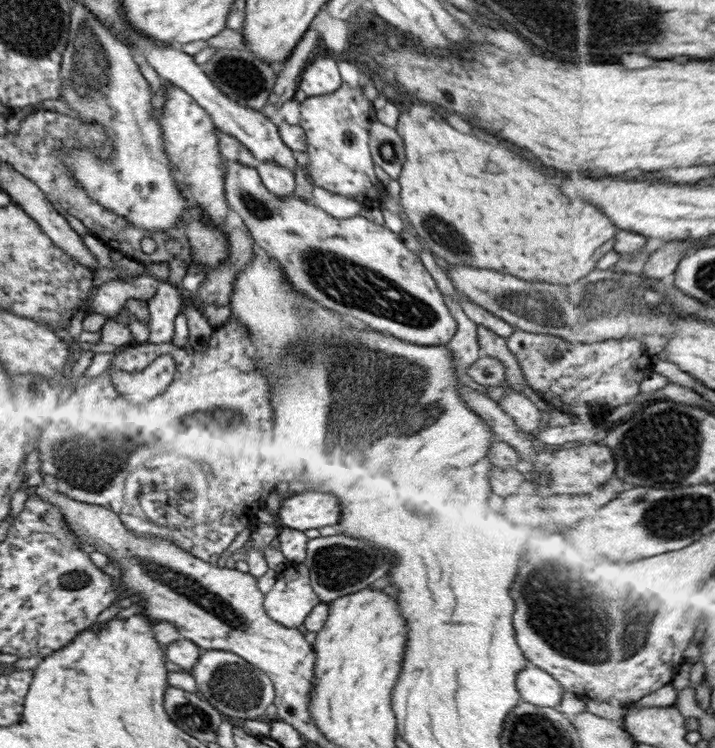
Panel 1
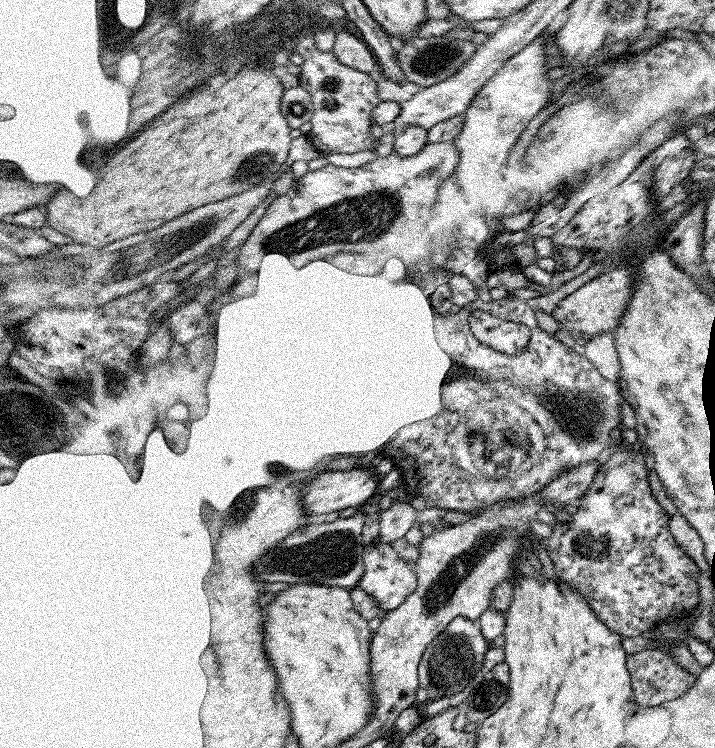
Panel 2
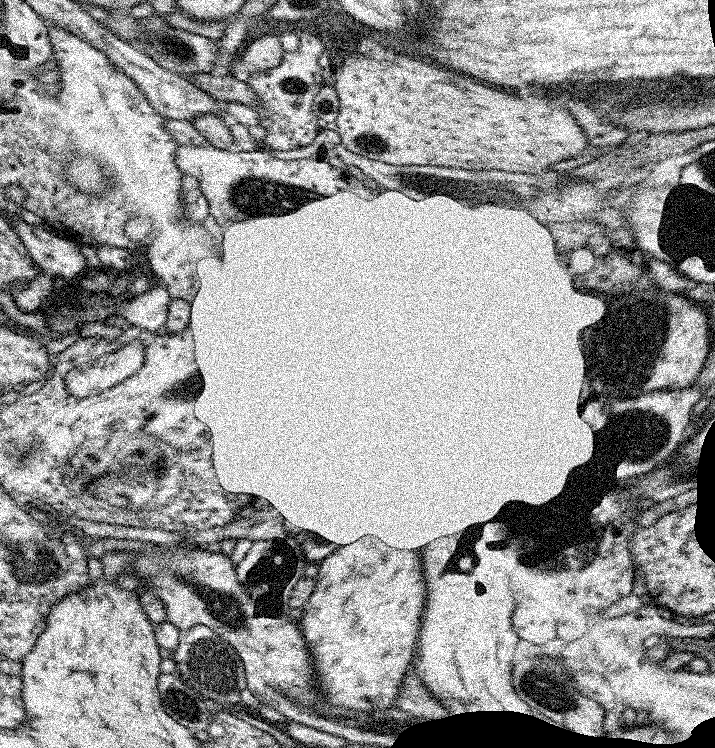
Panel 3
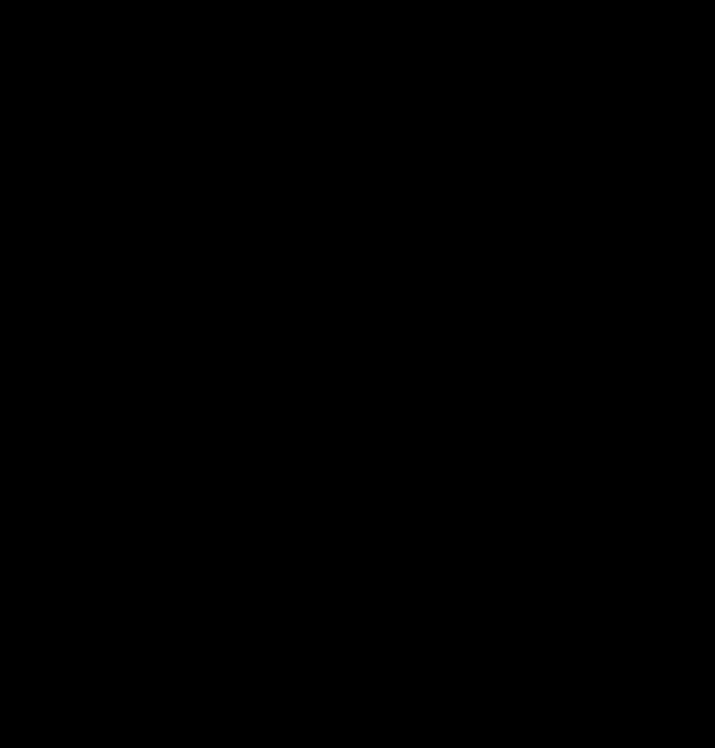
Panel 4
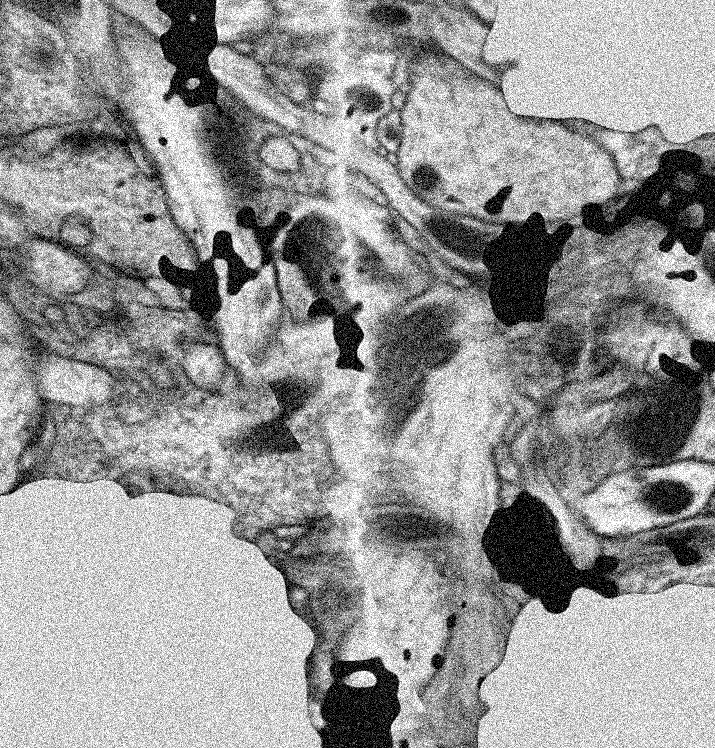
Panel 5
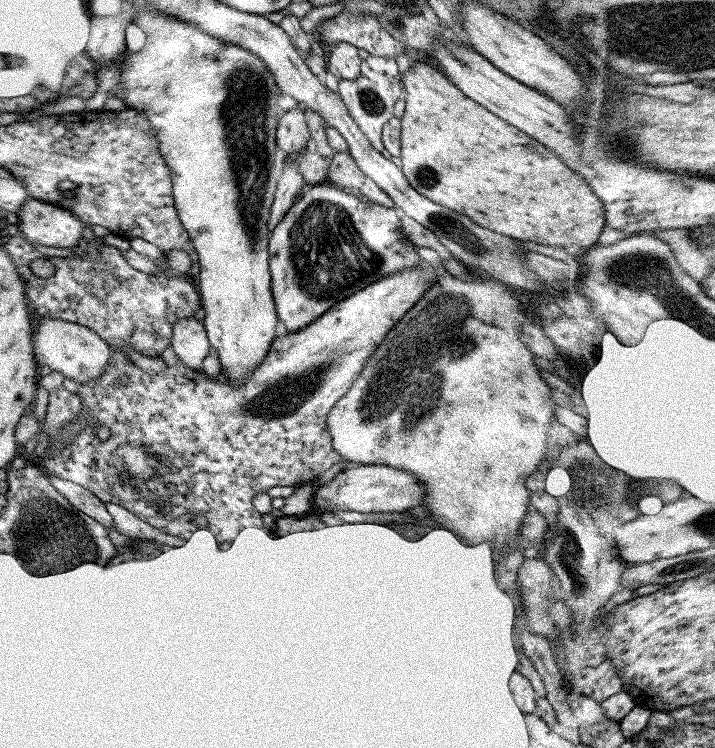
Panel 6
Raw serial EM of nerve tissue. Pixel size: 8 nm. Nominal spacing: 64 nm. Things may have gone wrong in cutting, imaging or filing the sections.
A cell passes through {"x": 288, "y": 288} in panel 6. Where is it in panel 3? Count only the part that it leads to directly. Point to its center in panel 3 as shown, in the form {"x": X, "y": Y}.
{"x": 264, "y": 199}

